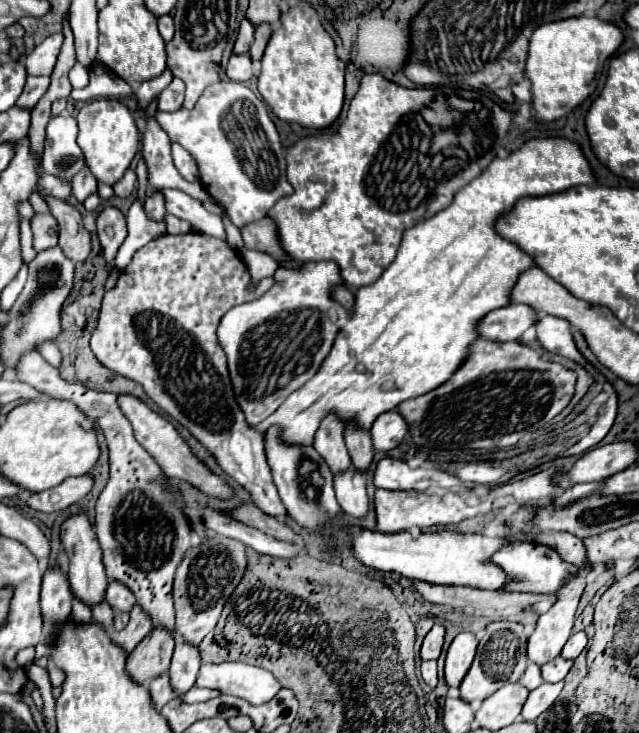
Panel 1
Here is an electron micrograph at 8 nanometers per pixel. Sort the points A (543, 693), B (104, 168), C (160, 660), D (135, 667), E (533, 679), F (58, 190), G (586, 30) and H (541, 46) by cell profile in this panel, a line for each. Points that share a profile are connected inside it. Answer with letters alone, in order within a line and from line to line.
A
B
C D
E
F
G H

